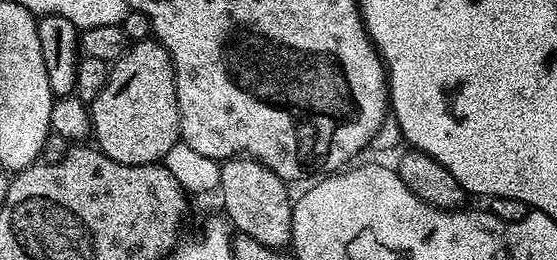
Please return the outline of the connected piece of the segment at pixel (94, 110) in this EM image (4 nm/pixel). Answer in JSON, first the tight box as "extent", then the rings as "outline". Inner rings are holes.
{"extent":[89,40,181,164],"outline":[[[156,40],[132,43],[125,55],[110,65],[109,79],[107,84],[103,84],[103,92],[99,92],[99,96],[95,96],[95,100],[89,106],[89,118],[93,121],[91,138],[96,149],[111,160],[119,164],[160,163],[164,159],[161,157],[171,153],[173,145],[178,145],[181,136],[177,81],[167,48],[163,48]]]}

